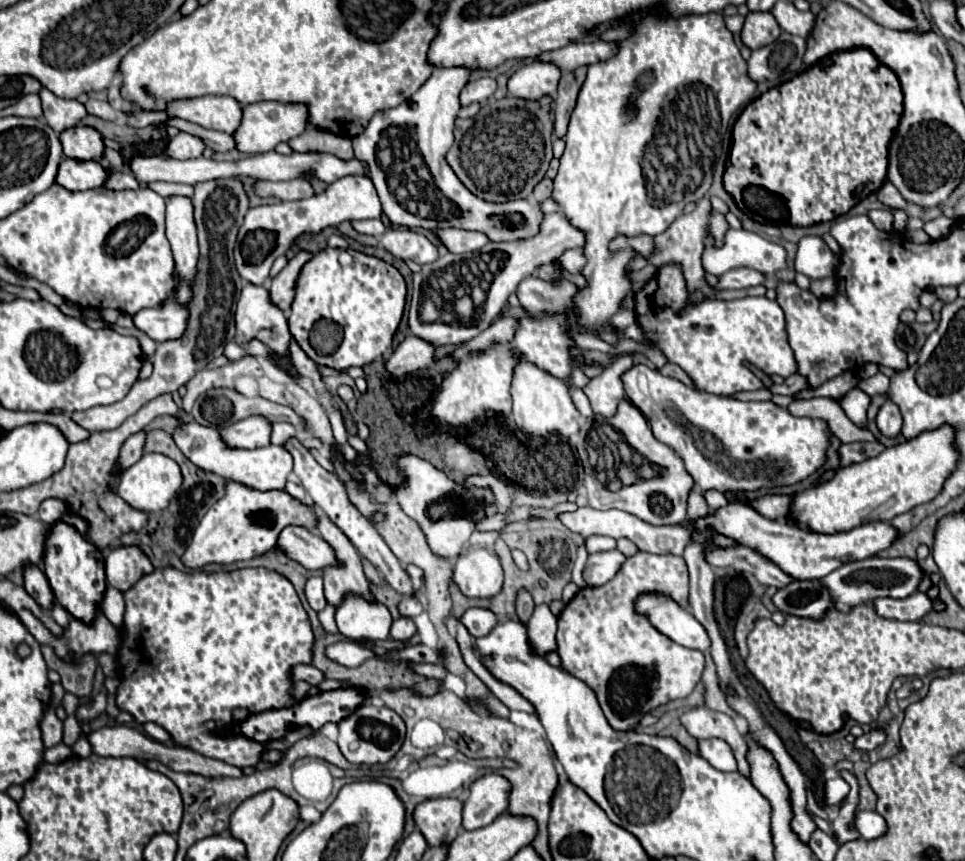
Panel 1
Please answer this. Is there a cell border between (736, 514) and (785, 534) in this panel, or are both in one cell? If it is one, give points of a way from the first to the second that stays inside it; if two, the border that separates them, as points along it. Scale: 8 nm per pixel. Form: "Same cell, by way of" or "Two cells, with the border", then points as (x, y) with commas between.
Same cell, by way of (757, 521)

